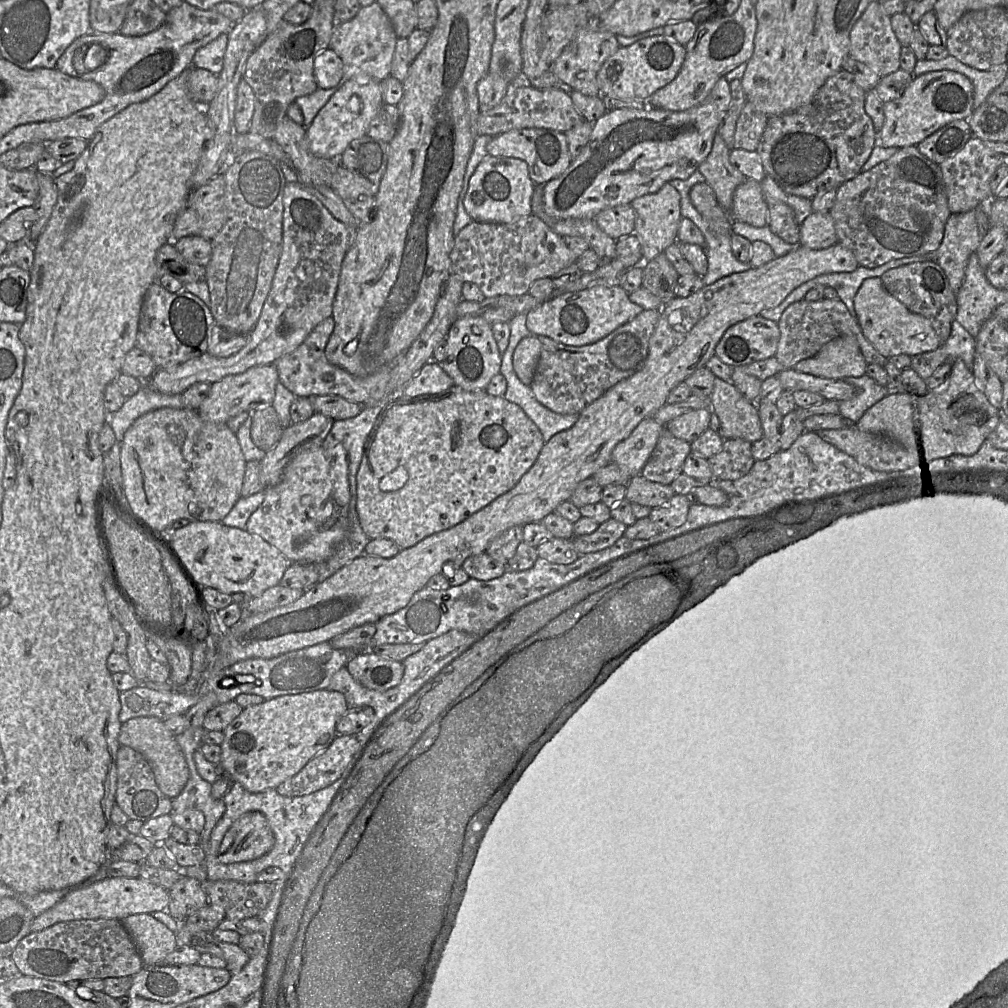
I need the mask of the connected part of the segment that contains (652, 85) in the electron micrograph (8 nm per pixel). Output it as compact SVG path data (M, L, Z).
M664 35L643 38L632 45L620 47L603 63L597 74L600 93L622 100L647 103L658 89L677 76L685 56L685 46Z

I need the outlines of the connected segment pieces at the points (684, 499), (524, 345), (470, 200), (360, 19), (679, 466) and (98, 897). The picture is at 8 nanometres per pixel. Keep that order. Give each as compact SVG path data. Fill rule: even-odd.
M675 494L664 505L652 508L649 518L661 532L677 528L686 521L691 503L690 496Z
M537 336L523 338L513 353L513 368L520 381L530 387L542 350Z
M488 154L470 178L464 207L474 221L513 223L532 214L531 199L534 189L535 184L529 176L525 161Z
M377 2L361 7L350 21L336 23L332 33L330 48L341 58L344 64L344 81L366 75L383 82L390 75L398 36L388 16Z
M663 429L655 449L639 475L651 482L670 485L682 474L685 459L690 453L689 442L678 439Z
M107 877L99 882L72 888L52 908L34 918L31 931L41 931L60 922L90 919L121 920L134 914L151 914L166 911L169 894L164 888L140 877Z

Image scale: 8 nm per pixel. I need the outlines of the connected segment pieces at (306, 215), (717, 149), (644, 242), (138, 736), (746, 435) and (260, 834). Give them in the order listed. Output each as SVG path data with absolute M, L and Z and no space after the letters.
M288 182L283 196L282 252L261 315L247 344L225 358L203 353L170 368L157 368L146 384L162 394L182 394L196 383L215 383L254 366L271 365L293 352L323 320L332 316L342 262L357 229L336 219L300 182Z
M717 133L709 155L697 169L713 189L721 208L728 214L732 208L735 190L747 179L731 164L730 152L731 150Z
M670 183L664 184L656 193L645 194L631 202L635 212L635 231L638 236L643 261L651 260L677 242L677 233L681 220L680 194Z
M154 716L131 718L122 723L118 739L121 745L137 750L149 761L156 783L166 796L173 799L182 792L189 779L189 768L175 736L164 721Z
M715 377L714 388L710 396L710 410L719 419L718 434L723 439L737 438L753 443L763 437L757 404L747 400L732 383Z
M257 811L247 812L226 832L216 857L223 864L255 860L267 854L274 842L265 816Z

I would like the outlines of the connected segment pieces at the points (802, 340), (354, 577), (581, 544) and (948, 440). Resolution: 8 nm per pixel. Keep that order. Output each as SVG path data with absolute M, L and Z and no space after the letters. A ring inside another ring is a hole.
M822 299L820 301L800 300L791 304L777 322L780 330L780 339L775 357L784 369L793 369L800 361L814 357L822 347L831 340L842 335L853 335L867 364L878 364L882 367L888 361L874 346L861 334L857 318L848 311L840 299Z
M838 242L821 250L798 245L787 255L775 257L761 267L723 277L713 284L704 285L701 290L688 297L674 297L665 301L659 310L660 317L649 340L648 356L643 367L634 375L618 382L593 403L586 405L571 428L552 436L544 444L532 467L511 490L454 527L432 534L410 548L401 549L392 558L362 554L328 578L305 590L294 603L253 614L241 619L231 628L225 628L227 631L218 641L215 657L202 674L202 682L217 676L225 668L239 661L250 658L275 658L315 644L330 642L334 637L360 625L376 623L381 618L404 608L416 592L426 587L434 575L442 574L447 569L458 568L467 558L484 553L491 541L507 529L541 522L548 514L555 512L560 503L570 499L581 481L592 477L595 472L611 462L611 454L616 445L628 438L643 419L652 417L666 405L667 397L673 388L684 382L697 369L706 366L707 361L715 355L715 347L729 327L758 316L764 310L777 307L796 288L817 276L849 273L858 267L854 254Z
M609 519L598 525L597 529L586 535L574 535L570 542L578 554L588 554L612 546L624 536L627 526L614 519Z
M959 358L951 361L951 373L944 387L931 389L925 395L891 391L864 413L857 428L899 442L911 455L913 465L956 454L975 454L997 427L1002 413L990 402L965 362Z

